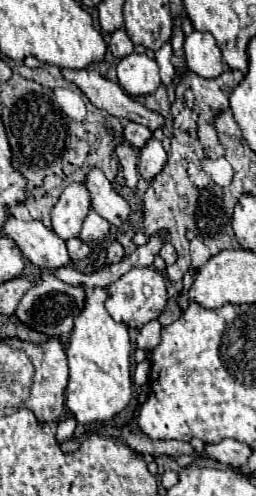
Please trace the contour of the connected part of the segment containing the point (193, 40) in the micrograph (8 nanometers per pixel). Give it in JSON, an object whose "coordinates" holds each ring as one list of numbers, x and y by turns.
{"coordinates":[[193,31,185,37,185,55,187,55,187,67,195,71,199,77,213,79,223,73,223,61,221,51,213,39,211,33]]}

